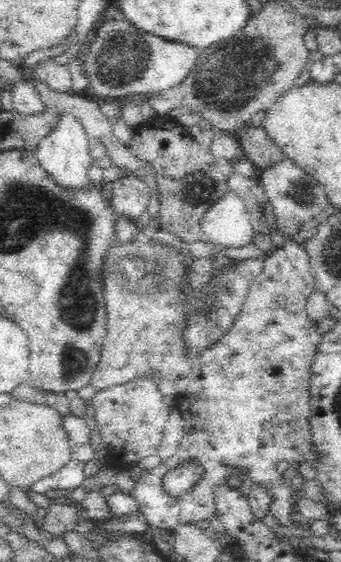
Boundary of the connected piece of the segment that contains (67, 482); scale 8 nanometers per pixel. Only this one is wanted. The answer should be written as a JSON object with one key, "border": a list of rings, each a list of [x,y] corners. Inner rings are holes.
{"border":[[[75,454],[74,458],[63,468],[63,471],[39,481],[32,487],[32,490],[39,494],[57,496],[59,493],[79,489],[87,481],[85,465],[87,465],[87,461],[79,459]]]}

